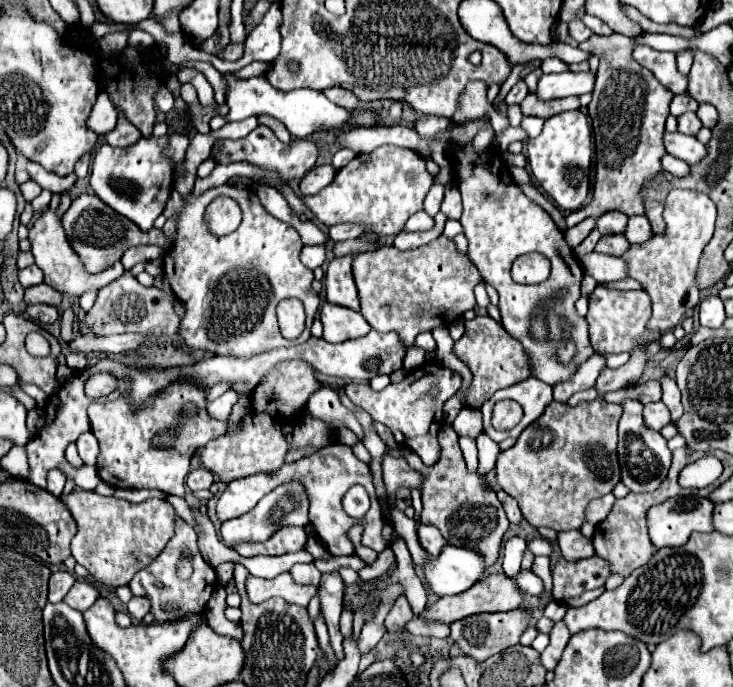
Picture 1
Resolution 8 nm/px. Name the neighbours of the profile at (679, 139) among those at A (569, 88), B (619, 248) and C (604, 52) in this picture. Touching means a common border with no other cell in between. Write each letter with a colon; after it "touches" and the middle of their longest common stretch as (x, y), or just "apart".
A: apart
B: apart
C: touches (663, 142)

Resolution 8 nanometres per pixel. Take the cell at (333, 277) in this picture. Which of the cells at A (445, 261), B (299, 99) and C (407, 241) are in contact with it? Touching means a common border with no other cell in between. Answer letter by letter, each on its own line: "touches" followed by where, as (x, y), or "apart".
A: touches (355, 284)
B: apart
C: apart

